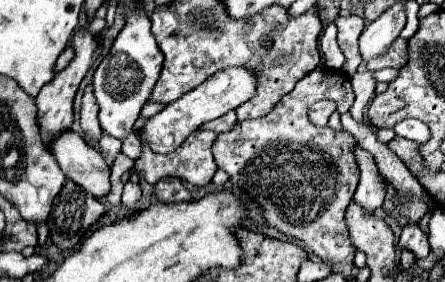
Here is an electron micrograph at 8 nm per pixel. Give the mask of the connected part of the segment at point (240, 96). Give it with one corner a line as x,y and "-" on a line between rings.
233,66
215,72
211,78
207,78
201,86
193,88
179,100
167,104
159,114
155,114
143,128
143,134
147,142
151,144
153,152
169,154
173,152
191,132
195,132
203,122
215,120
223,116
229,110
235,110
239,104
247,102
257,92
257,74
253,70
245,70
243,66

